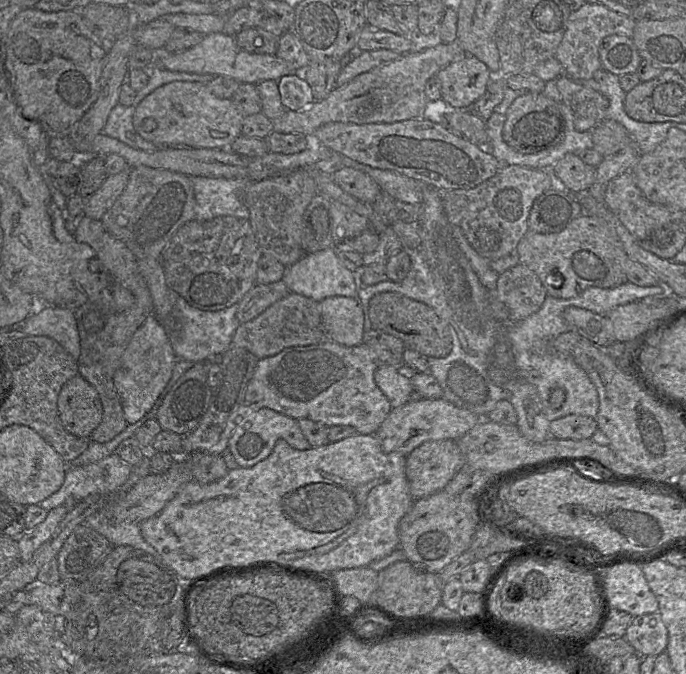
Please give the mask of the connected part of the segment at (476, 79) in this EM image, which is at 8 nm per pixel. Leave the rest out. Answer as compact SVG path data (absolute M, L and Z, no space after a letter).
M465 54L436 75L441 83L441 98L454 109L470 109L493 76L500 74L494 74L477 57Z

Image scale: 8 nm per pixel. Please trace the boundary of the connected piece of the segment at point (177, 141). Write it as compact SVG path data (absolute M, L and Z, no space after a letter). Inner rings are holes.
M173 81L158 87L137 106L133 114L133 126L136 132L145 140L158 147L191 147L207 149L229 149L231 144L242 135L245 116L240 107L232 99L222 99L212 94L207 83L196 81ZM152 119L156 122L154 131L144 129L145 121Z

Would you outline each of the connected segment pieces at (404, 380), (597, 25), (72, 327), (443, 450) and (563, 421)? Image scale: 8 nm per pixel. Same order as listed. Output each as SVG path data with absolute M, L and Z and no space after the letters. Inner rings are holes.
M382 365L375 370L374 381L387 397L392 408L400 407L410 401L412 383L409 372Z
M585 3L569 15L567 29L559 44L555 58L563 66L565 75L573 80L594 78L594 73L602 68L599 48L602 40L613 34L625 35L633 40L636 20L615 12L601 3Z
M49 306L22 323L28 336L46 336L58 342L75 360L80 355L80 337L74 309Z
M453 439L427 441L406 456L405 473L413 500L444 489L464 466L464 457Z
M574 414L555 419L549 424L549 435L555 439L590 439L597 430L595 418Z

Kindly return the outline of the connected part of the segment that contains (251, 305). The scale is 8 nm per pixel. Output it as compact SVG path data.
M282 280L270 284L255 284L238 303L238 321L243 324L255 319L289 293L290 290Z

